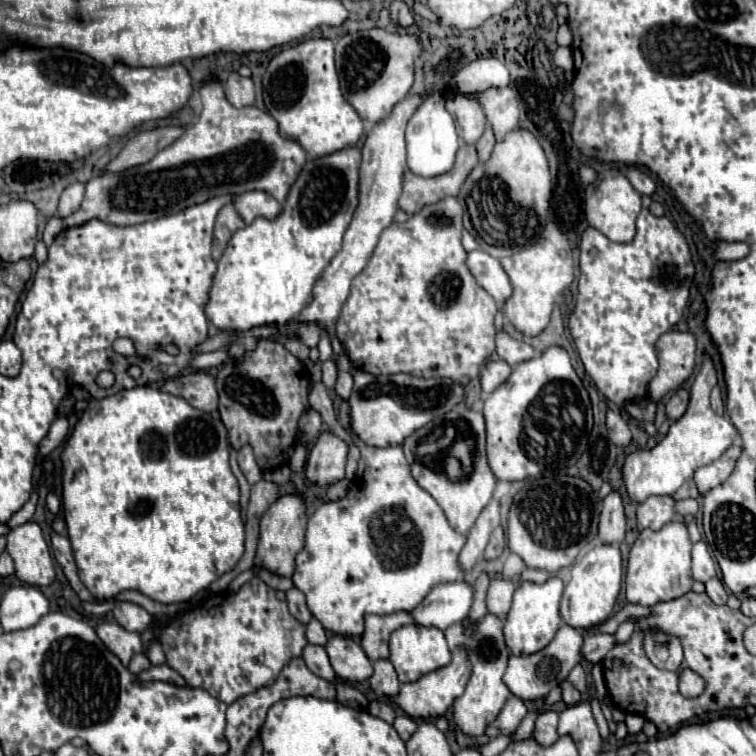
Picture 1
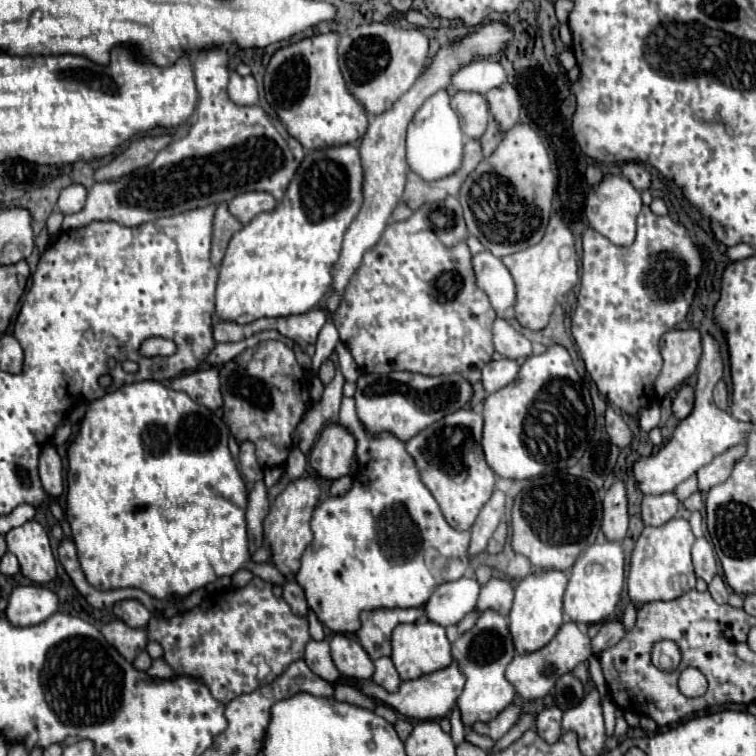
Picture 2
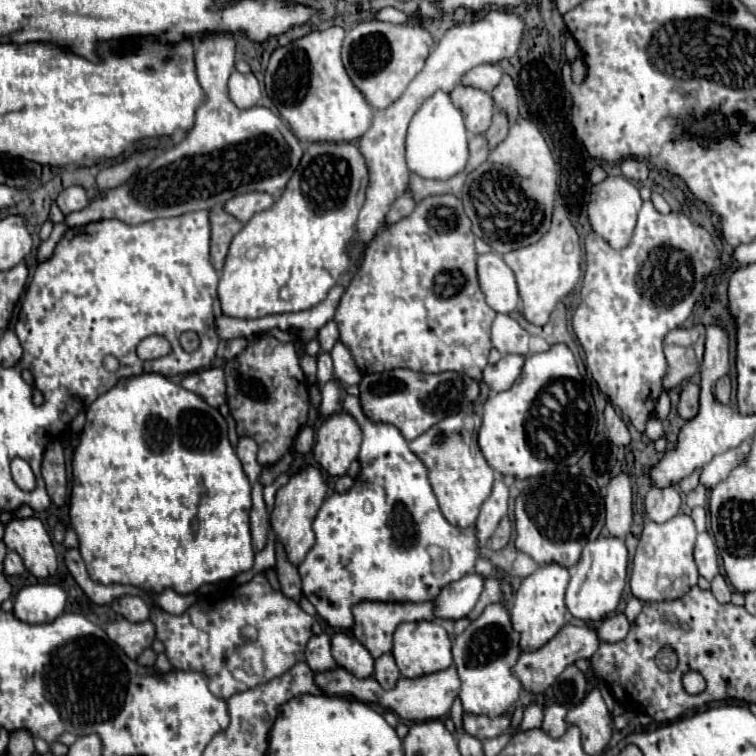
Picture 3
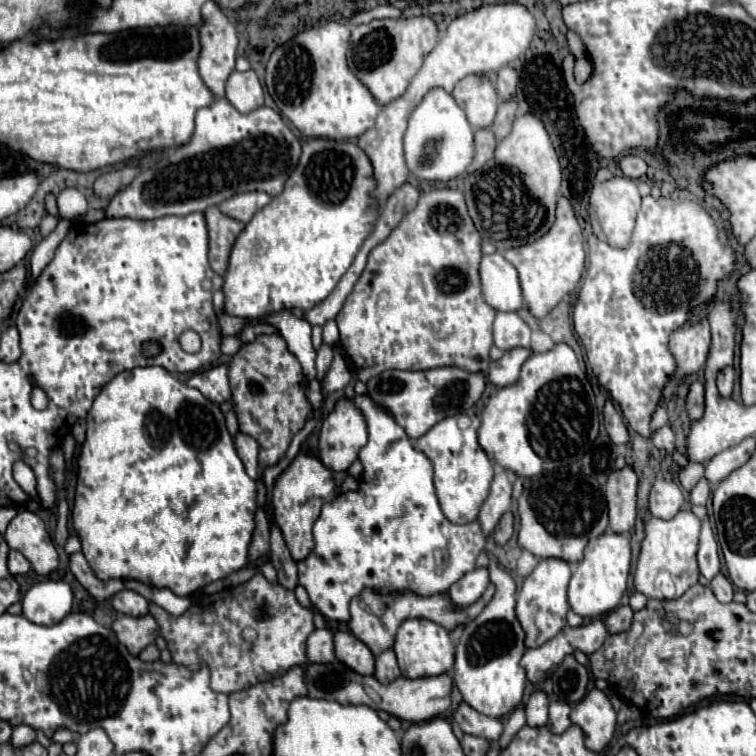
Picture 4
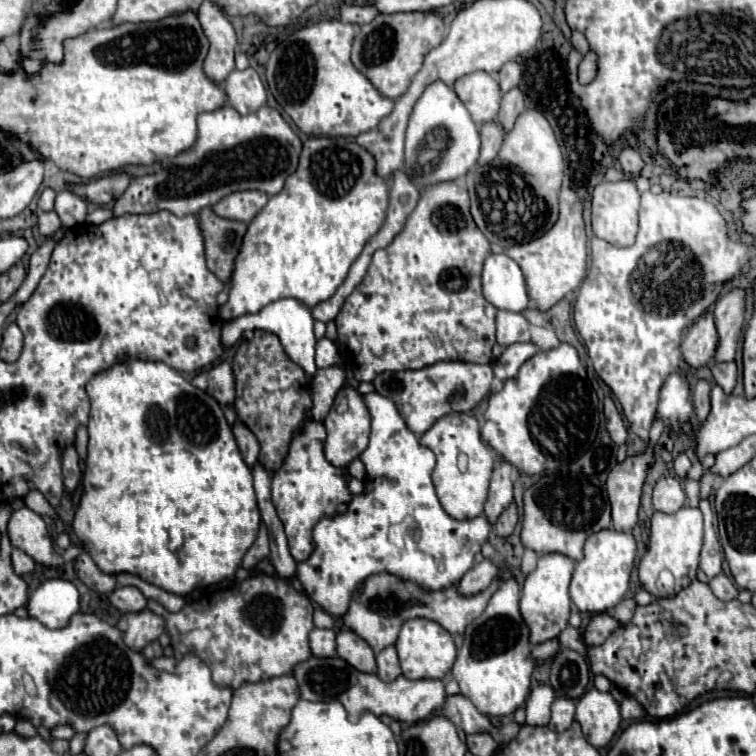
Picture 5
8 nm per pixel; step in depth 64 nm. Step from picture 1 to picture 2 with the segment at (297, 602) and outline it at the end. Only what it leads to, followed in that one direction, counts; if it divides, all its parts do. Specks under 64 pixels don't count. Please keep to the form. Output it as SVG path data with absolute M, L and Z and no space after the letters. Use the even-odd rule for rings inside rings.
M288 578L288 582L284 584L284 600L290 604L292 612L296 616L308 616L308 604L306 604L306 598L304 598L304 590L296 584L294 578Z

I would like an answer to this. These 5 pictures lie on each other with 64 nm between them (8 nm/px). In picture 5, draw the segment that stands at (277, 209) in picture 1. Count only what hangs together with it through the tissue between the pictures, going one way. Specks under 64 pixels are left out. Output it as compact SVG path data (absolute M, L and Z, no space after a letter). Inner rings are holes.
M244 190L244 192L234 192L232 196L226 196L214 206L214 212L218 216L230 218L230 220L240 220L240 222L250 222L260 208L268 202L268 196L264 192L256 190Z

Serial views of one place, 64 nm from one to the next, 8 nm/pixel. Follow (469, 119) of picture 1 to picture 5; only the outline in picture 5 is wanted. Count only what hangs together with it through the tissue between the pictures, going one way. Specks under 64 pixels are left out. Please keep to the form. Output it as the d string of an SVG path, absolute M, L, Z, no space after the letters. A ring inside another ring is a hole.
M472 72L468 76L462 76L454 84L454 92L468 108L476 124L486 124L496 120L502 92L498 88L498 82L490 74Z

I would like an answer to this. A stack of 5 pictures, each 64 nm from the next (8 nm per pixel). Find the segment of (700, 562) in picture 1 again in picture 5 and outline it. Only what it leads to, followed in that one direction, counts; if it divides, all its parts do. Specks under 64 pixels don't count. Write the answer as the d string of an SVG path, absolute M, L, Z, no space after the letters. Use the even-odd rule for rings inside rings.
M708 500L700 502L700 510L702 510L704 519L704 548L702 548L702 556L700 556L700 570L708 578L714 578L722 570L722 556L718 556L720 544L716 540L716 536L718 536L715 525L716 515Z

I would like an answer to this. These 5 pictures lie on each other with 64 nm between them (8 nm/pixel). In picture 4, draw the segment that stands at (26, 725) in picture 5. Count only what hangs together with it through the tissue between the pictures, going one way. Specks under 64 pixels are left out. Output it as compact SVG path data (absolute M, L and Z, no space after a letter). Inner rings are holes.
M20 724L20 726L16 726L14 730L12 730L12 746L16 746L16 748L24 748L24 746L28 746L28 744L32 744L34 742L34 736L36 736L36 732L30 728L30 726L24 726L24 724Z

